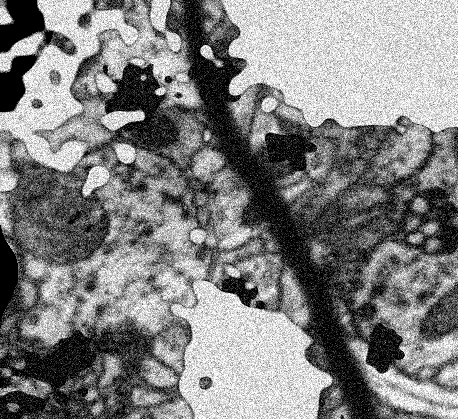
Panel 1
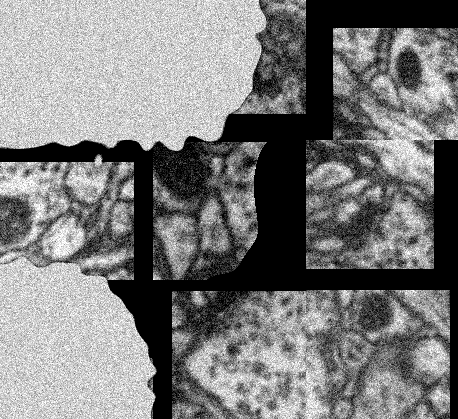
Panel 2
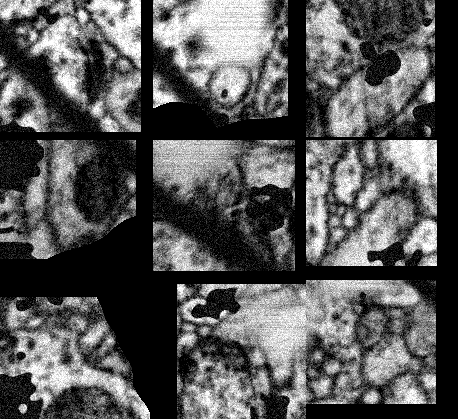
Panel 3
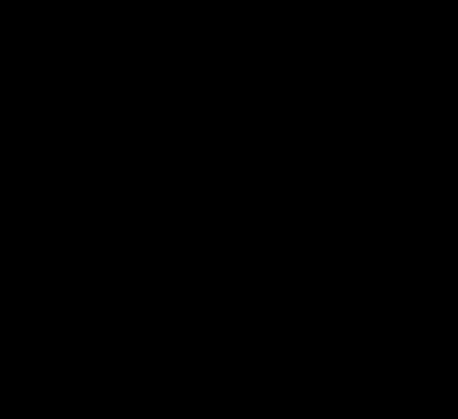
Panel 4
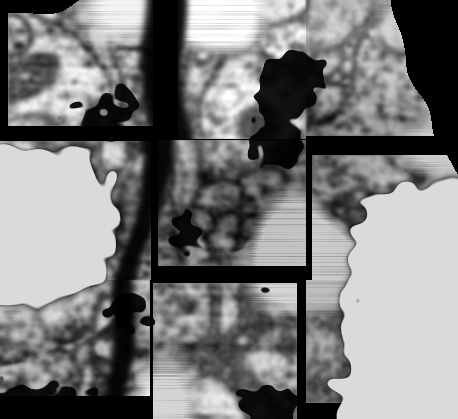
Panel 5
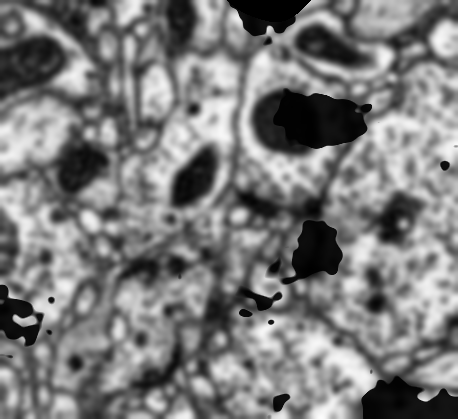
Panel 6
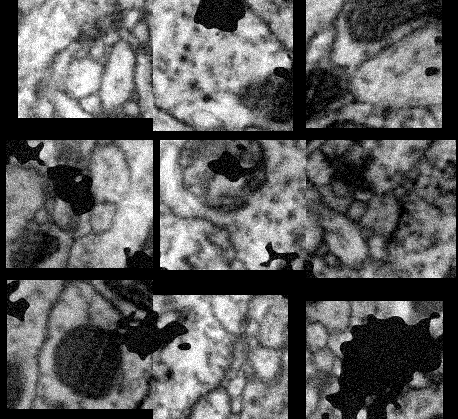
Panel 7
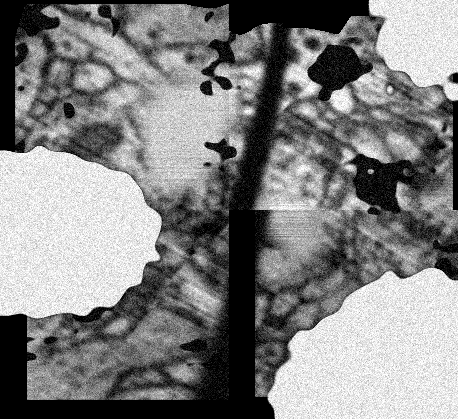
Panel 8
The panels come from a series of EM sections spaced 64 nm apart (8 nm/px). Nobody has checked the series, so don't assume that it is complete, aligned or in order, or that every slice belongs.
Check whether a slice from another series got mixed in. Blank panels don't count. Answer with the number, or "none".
none

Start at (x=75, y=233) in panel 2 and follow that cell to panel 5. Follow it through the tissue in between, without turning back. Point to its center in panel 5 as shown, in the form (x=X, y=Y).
(x=215, y=404)

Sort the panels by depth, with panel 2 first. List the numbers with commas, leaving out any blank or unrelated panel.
2, 1, 8, 3, 5, 6, 7

